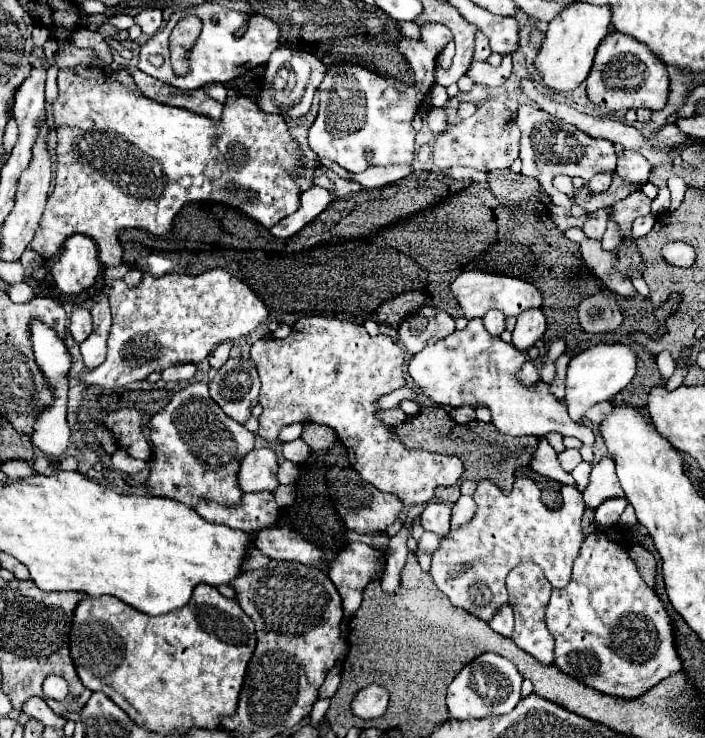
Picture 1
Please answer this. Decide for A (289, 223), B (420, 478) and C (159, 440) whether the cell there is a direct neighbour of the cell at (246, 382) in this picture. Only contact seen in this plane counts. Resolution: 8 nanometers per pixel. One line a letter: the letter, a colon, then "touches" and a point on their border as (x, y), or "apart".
A: apart
B: touches (258, 378)
C: touches (221, 408)

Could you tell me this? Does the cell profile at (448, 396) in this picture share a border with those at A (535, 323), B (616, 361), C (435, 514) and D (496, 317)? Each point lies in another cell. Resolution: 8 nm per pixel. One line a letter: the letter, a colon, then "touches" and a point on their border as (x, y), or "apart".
A: touches (517, 348)
B: touches (565, 407)
C: apart
D: touches (487, 330)

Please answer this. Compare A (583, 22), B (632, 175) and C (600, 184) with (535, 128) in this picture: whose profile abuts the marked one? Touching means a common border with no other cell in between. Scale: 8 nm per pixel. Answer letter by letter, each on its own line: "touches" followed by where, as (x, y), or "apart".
A: apart
B: touches (615, 165)
C: touches (599, 172)

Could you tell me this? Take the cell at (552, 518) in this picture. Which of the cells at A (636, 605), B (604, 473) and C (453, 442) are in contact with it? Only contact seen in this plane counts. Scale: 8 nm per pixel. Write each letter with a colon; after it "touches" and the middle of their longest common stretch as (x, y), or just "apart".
A: touches (572, 567)
B: touches (583, 499)
C: touches (492, 482)

